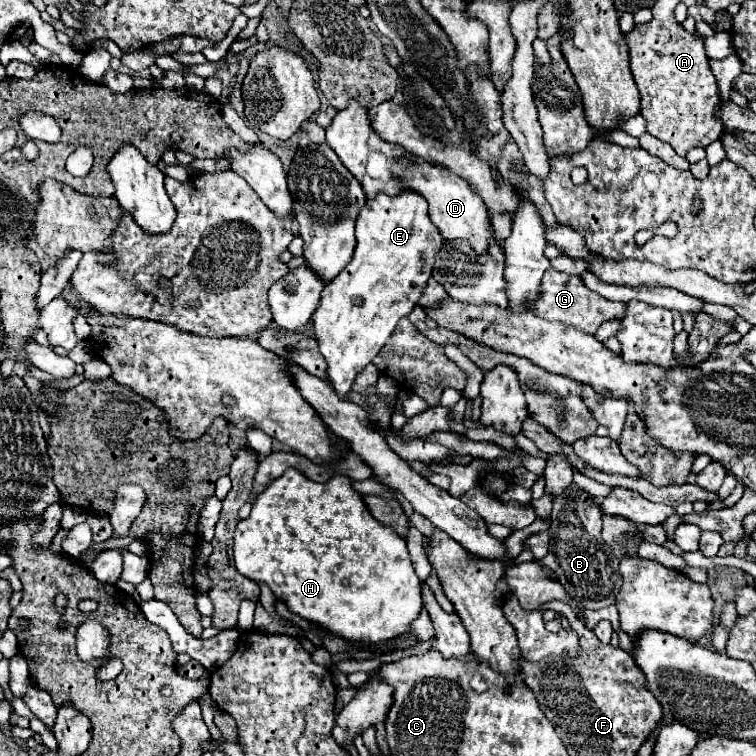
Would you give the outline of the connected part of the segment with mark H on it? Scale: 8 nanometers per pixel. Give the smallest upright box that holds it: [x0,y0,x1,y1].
[233,468,423,644]

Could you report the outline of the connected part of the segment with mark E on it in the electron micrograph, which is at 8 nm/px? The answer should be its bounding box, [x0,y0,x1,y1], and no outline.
[311,188,443,398]

